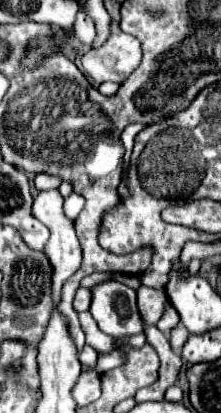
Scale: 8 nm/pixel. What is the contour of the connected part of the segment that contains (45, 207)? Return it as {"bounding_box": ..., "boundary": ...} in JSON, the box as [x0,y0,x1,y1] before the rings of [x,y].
{"bounding_box":[33,189,81,305],"boundary":[[[49,189],[49,191],[39,191],[37,197],[35,197],[35,203],[33,203],[33,215],[47,225],[47,229],[51,231],[51,239],[49,243],[45,245],[45,253],[53,265],[53,271],[55,271],[55,277],[53,277],[53,283],[55,283],[55,305],[59,303],[59,293],[61,293],[61,287],[65,283],[67,277],[71,277],[79,265],[81,265],[81,245],[77,241],[77,235],[75,235],[75,227],[73,227],[73,221],[65,217],[63,213],[63,197],[57,189]]]}

